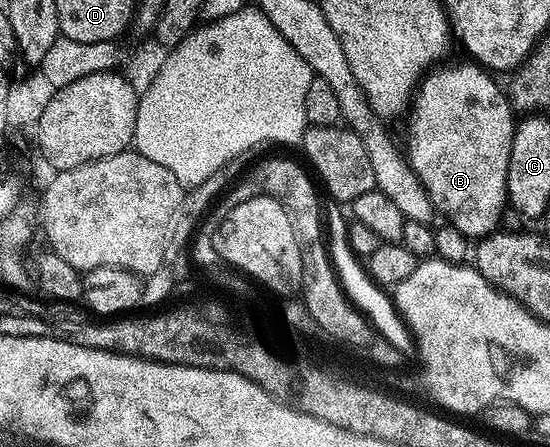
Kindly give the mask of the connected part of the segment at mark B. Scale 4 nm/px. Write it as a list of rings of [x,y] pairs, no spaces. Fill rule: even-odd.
[[[474,61],[467,63],[451,63],[448,67],[444,65],[436,66],[434,69],[424,74],[413,98],[409,103],[409,112],[411,116],[407,119],[407,147],[405,143],[405,158],[411,167],[415,170],[415,176],[424,186],[425,193],[431,199],[434,210],[439,215],[443,214],[450,226],[461,229],[468,237],[482,237],[490,235],[500,226],[503,219],[503,210],[508,210],[507,201],[507,174],[509,173],[509,153],[513,149],[513,133],[517,122],[516,112],[513,110],[511,101],[506,90],[503,91],[495,84],[496,76],[492,72],[482,68]]]

